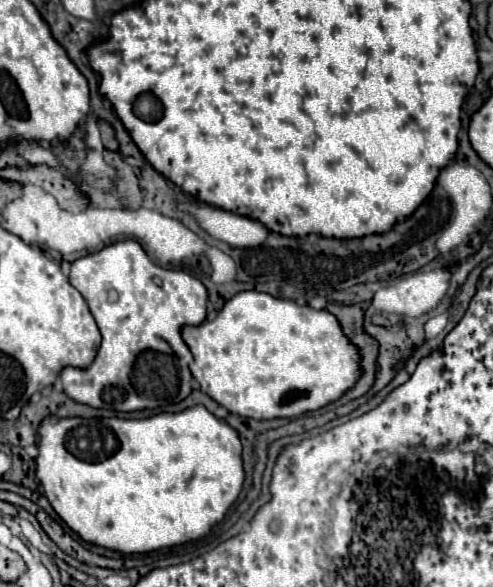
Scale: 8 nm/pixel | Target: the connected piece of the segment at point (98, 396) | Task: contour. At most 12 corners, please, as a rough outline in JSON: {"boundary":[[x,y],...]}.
{"boundary":[[136,240],[74,260],[102,344],[60,372],[94,408],[158,408],[192,390],[180,326],[208,292]]}

